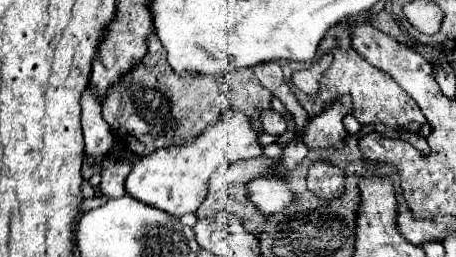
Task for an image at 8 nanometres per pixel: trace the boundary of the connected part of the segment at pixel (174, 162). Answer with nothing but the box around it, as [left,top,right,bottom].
[125,111,261,217]

